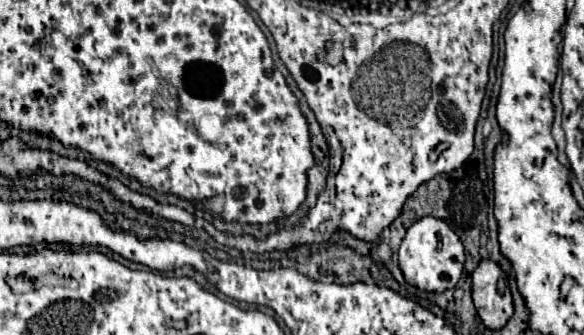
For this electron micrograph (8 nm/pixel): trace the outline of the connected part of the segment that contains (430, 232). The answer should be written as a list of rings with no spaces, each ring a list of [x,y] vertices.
[[[423,216],[415,224],[411,224],[399,246],[399,266],[405,280],[425,292],[443,292],[455,288],[463,274],[463,262],[463,242],[445,220],[439,220],[435,216]]]

